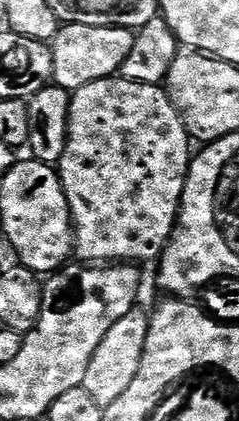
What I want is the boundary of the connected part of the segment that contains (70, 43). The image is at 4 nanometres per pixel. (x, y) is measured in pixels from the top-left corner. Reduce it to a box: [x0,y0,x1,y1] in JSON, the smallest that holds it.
[50,23,135,92]

